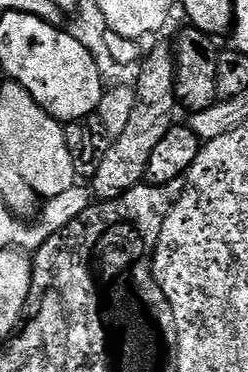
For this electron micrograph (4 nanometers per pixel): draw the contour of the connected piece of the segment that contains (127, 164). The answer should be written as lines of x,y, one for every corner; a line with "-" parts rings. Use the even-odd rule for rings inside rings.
157,46
151,53
148,51
139,69
141,74
134,87
136,92
134,111
131,112
126,131
121,132
119,137
112,141
96,176
91,179
92,195
104,201
109,201
144,181
151,155
173,125
170,115
177,110
174,90
177,63
172,49

